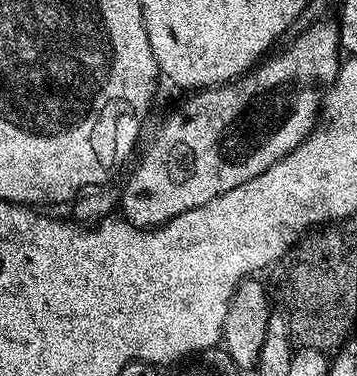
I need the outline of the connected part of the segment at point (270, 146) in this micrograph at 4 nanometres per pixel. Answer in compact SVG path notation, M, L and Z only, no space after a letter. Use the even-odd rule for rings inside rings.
M328 17L298 33L280 55L272 54L246 75L188 94L191 96L162 123L132 171L123 189L124 218L135 227L160 227L189 209L197 209L197 205L205 205L205 201L213 201L213 197L221 197L221 193L229 193L229 189L237 189L237 185L245 185L245 181L253 181L253 177L265 173L269 165L281 161L303 143L310 131L316 130L323 97L341 66L339 24Z

